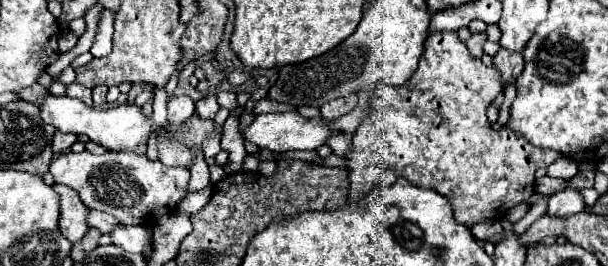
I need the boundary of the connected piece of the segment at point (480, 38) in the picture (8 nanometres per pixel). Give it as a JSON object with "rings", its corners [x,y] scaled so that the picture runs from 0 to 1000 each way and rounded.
{"rings":[[[776,124],[776,139],[770,147],[770,184],[780,214],[793,214],[796,207],[796,162],[799,162],[799,124]]]}

